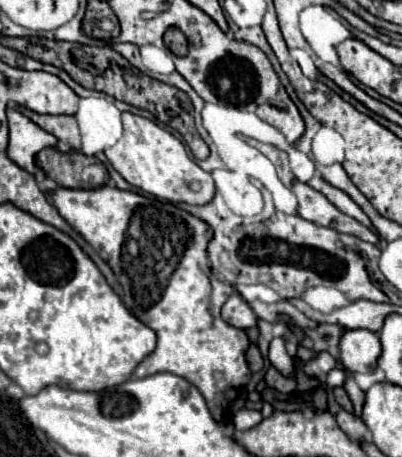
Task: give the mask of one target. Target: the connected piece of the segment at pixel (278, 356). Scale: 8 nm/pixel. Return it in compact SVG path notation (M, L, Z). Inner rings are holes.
M275 337L275 339L271 341L271 345L269 345L269 361L271 361L271 365L273 365L279 373L283 373L283 375L287 375L287 377L295 377L295 363L293 363L293 359L287 355L287 351L285 351L285 341L283 341L281 337Z

